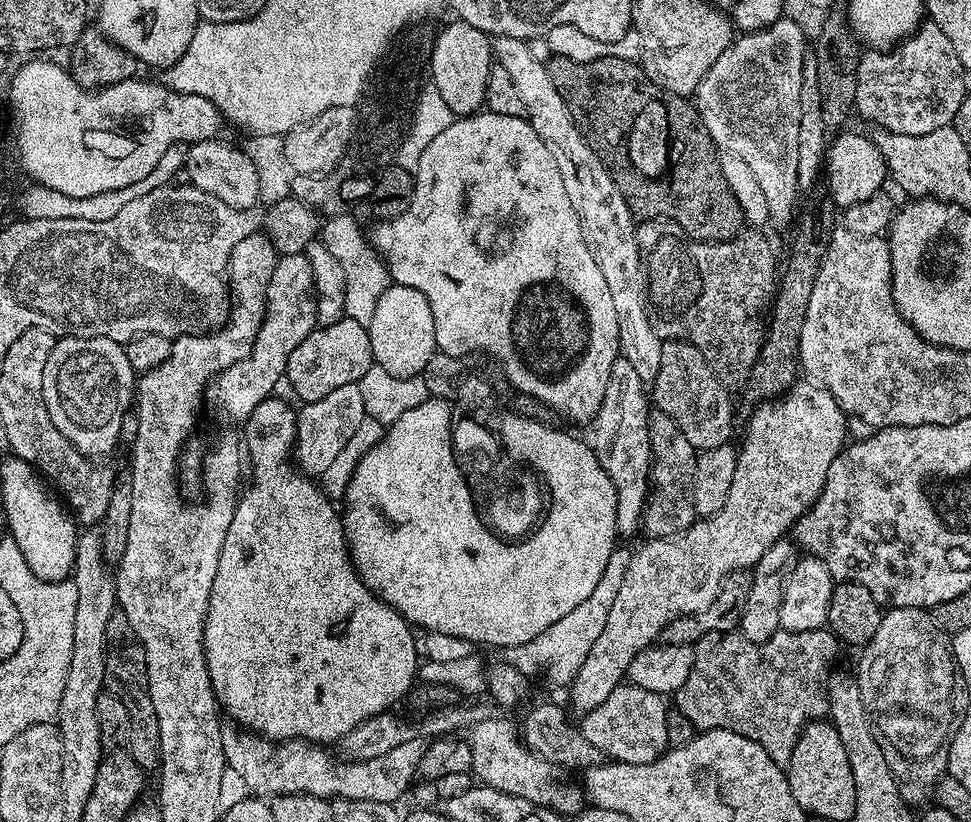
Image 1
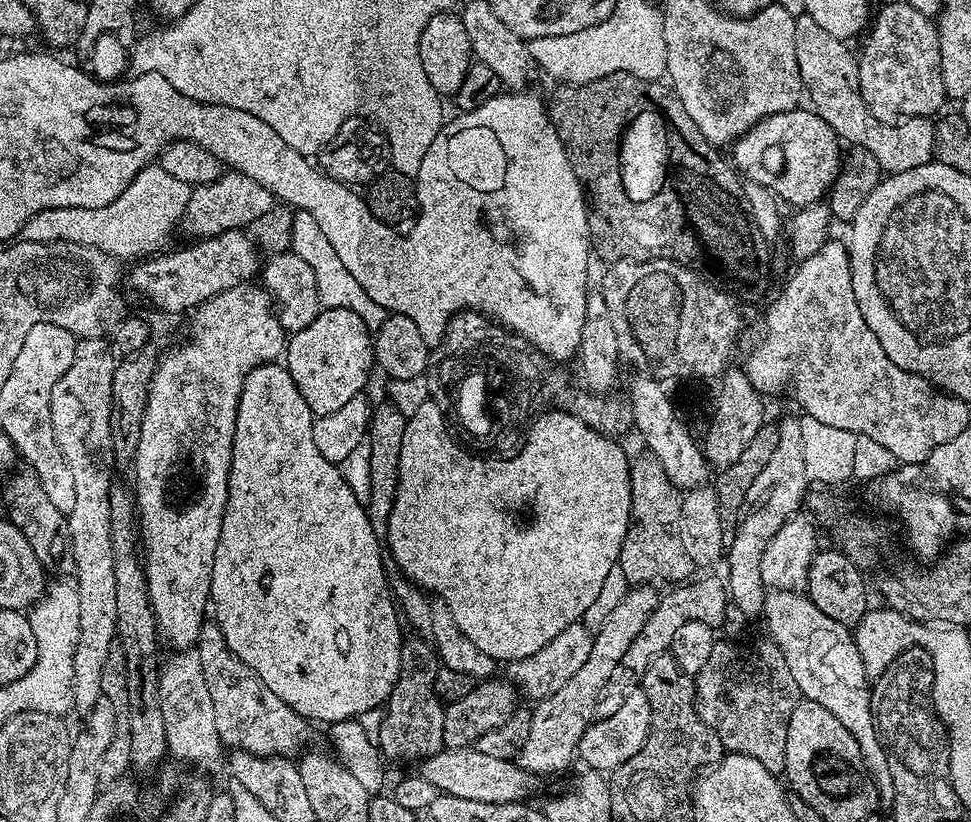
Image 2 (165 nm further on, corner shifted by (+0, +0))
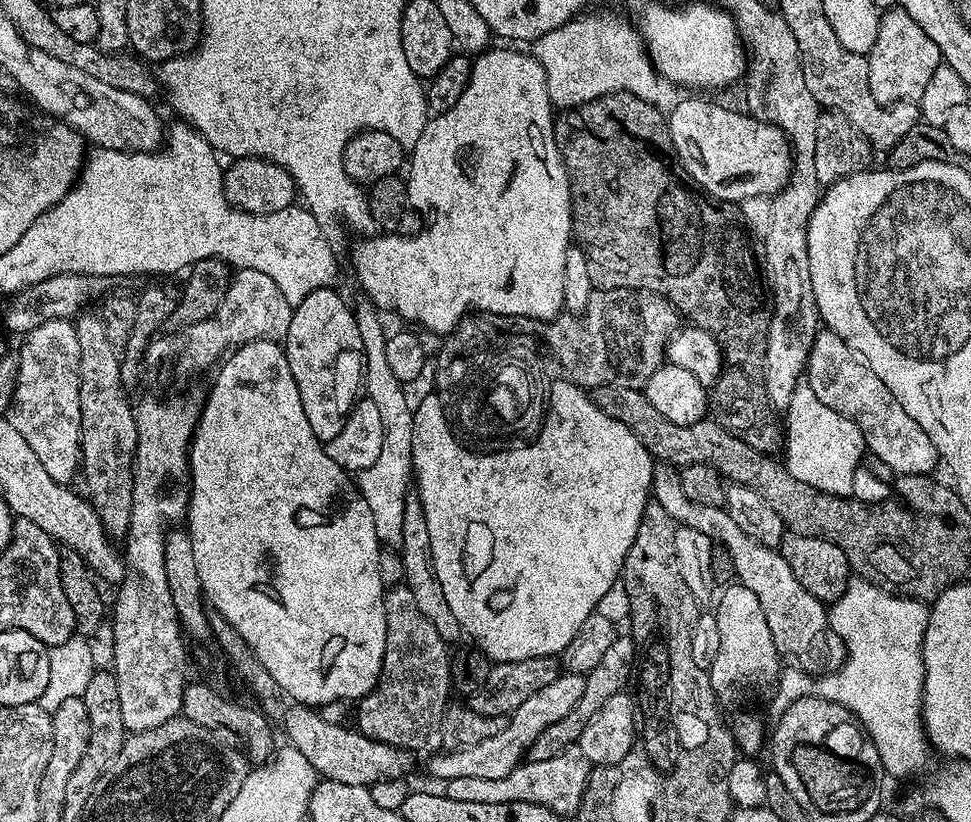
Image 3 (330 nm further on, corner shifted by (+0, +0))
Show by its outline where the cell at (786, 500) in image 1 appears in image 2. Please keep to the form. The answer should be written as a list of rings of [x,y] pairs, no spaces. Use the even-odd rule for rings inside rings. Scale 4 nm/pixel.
[[[652,586],[629,587],[626,598],[618,602],[618,607],[602,622],[602,626],[593,635],[590,658],[579,670],[574,673],[557,692],[550,694],[550,698],[539,701],[531,709],[532,721],[530,722],[530,734],[522,746],[518,757],[521,768],[530,773],[540,772],[564,772],[571,762],[572,756],[577,755],[580,747],[580,739],[588,725],[596,716],[596,703],[600,697],[600,691],[610,682],[610,674],[614,674],[614,666],[622,662],[622,654],[630,650],[630,642],[642,634],[642,626],[646,626],[646,618],[656,608],[658,592]]]

